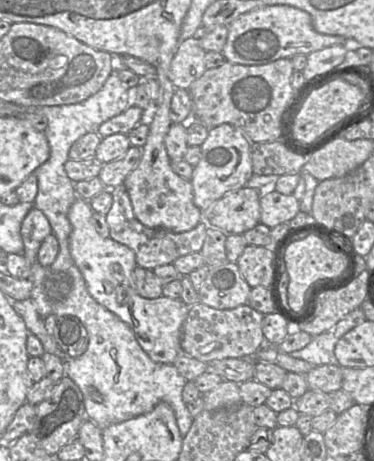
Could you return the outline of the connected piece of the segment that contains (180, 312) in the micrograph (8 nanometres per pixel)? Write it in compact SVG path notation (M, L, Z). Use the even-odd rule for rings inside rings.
M77 198L68 212L71 223L69 239L72 259L85 280L90 295L106 309L114 313L133 330L136 339L146 354L156 363L173 364L181 354L182 326L189 312L180 299L164 296L154 299L141 297L136 289L134 269L137 266L135 253L127 246L102 237L92 223L93 210L89 201ZM119 264L124 280L120 284L110 272L110 265Z

